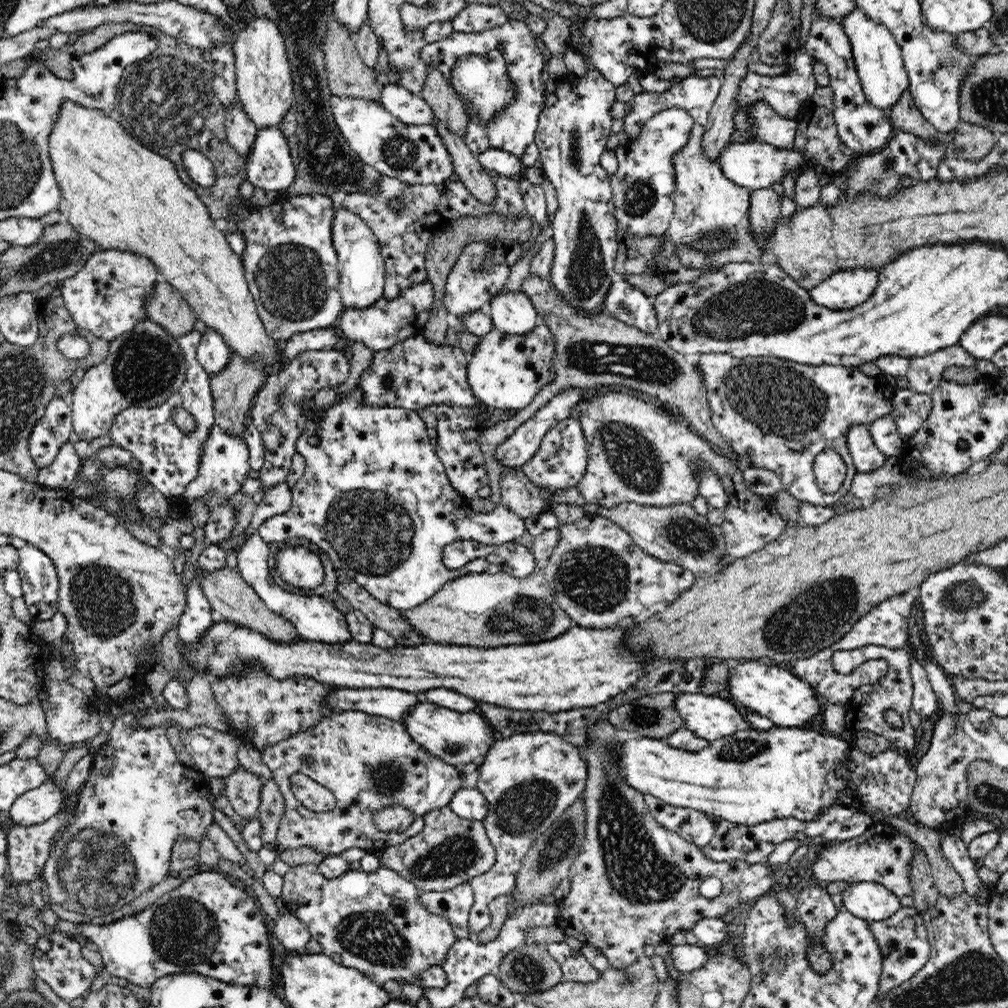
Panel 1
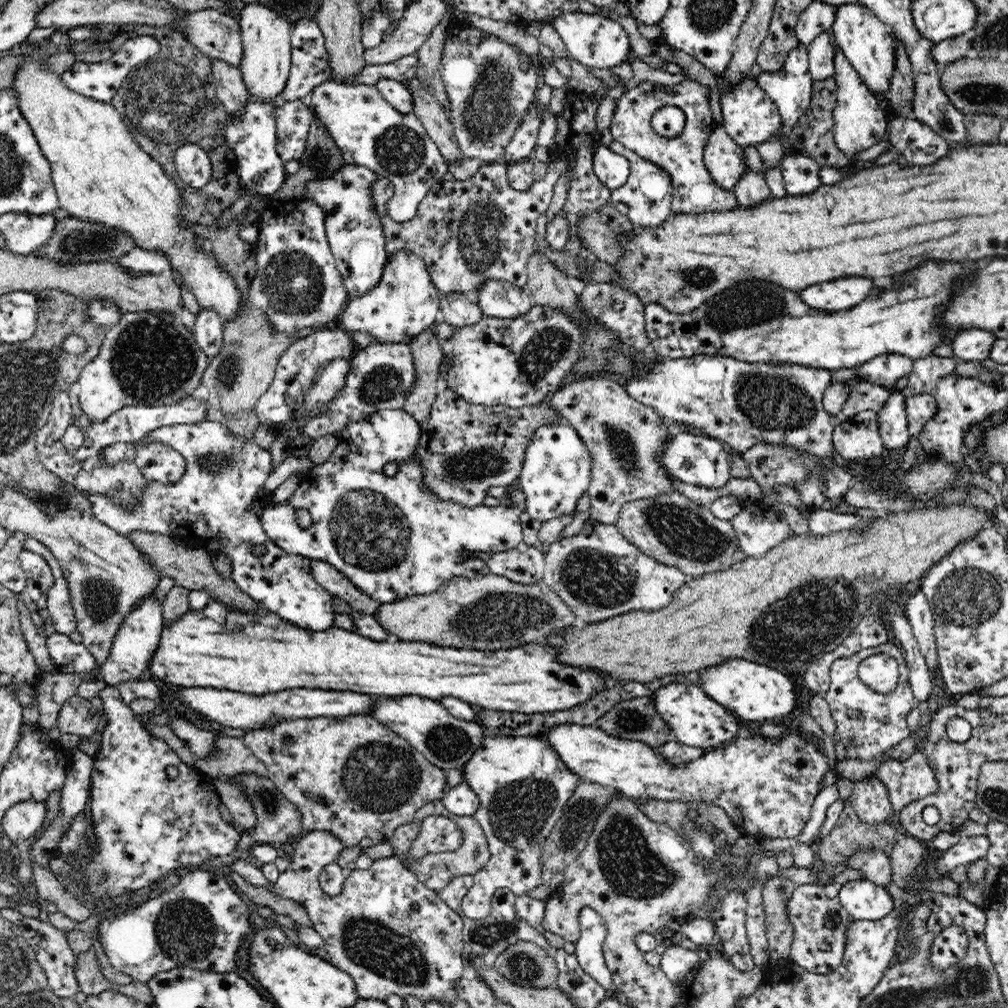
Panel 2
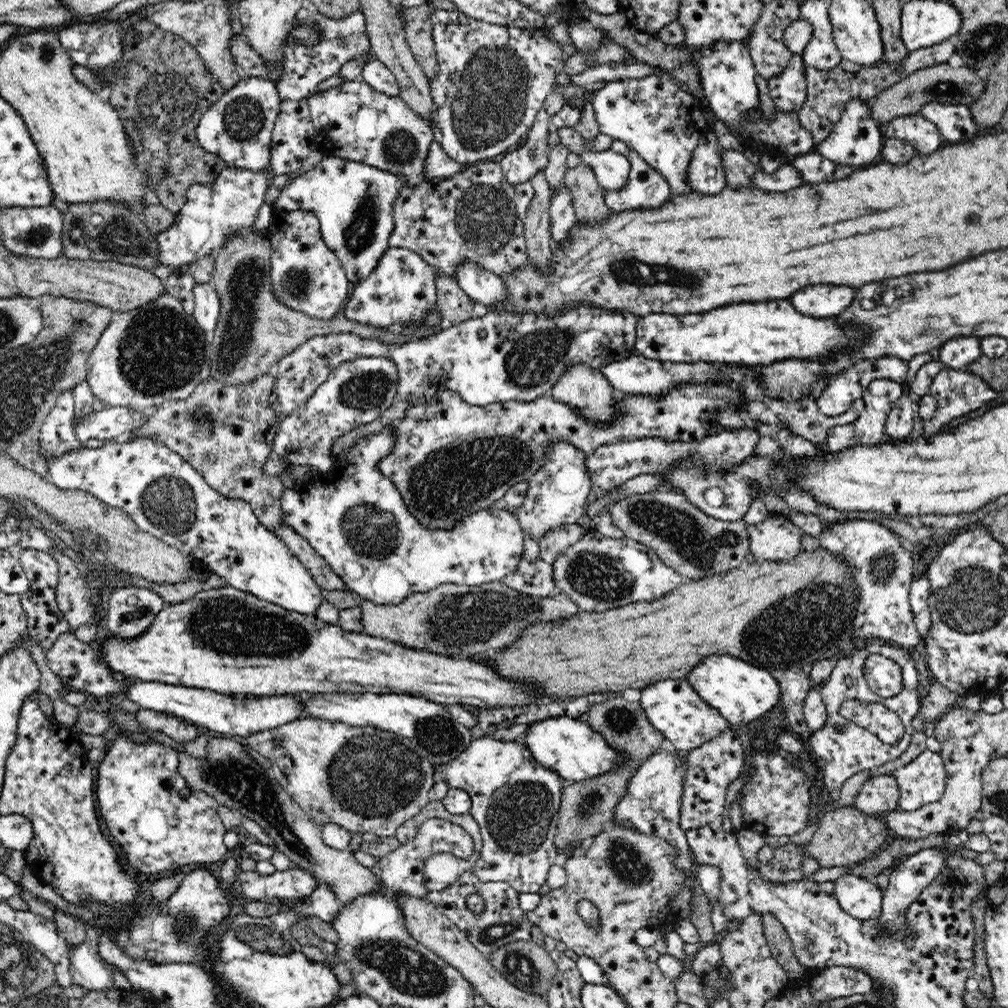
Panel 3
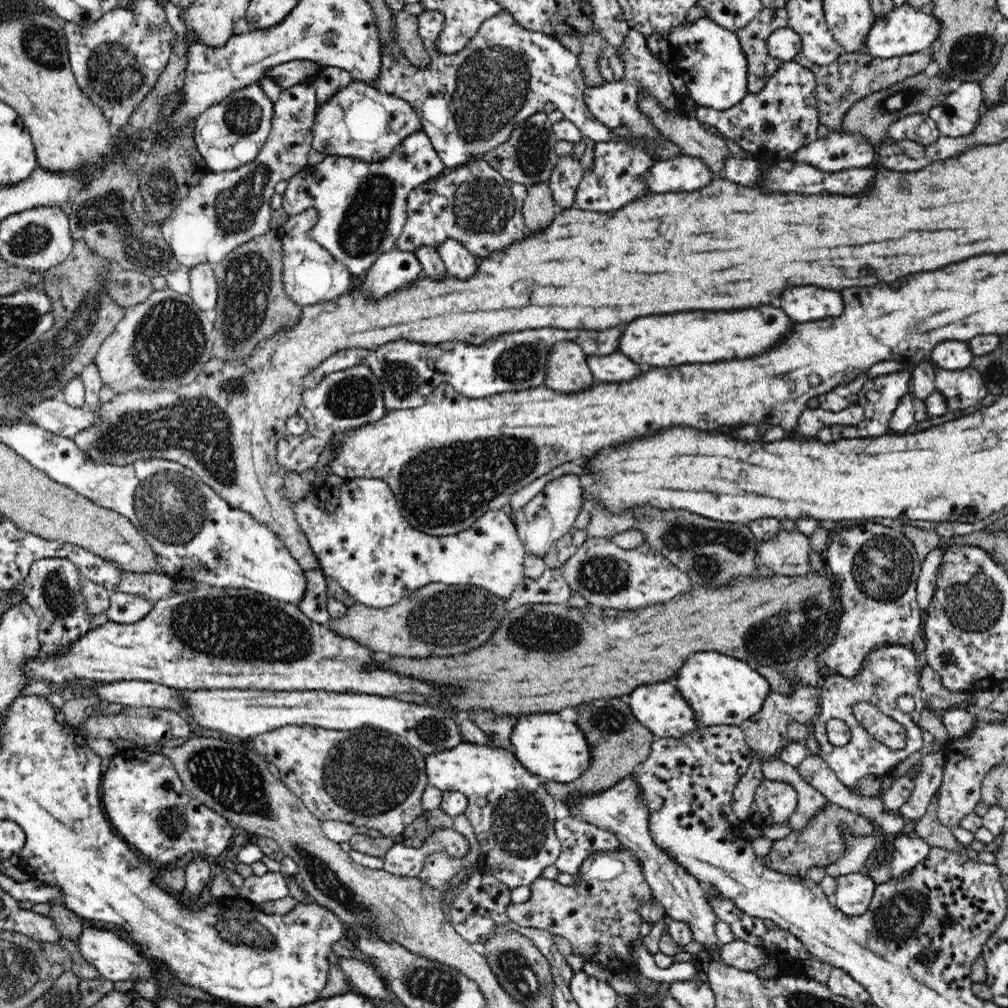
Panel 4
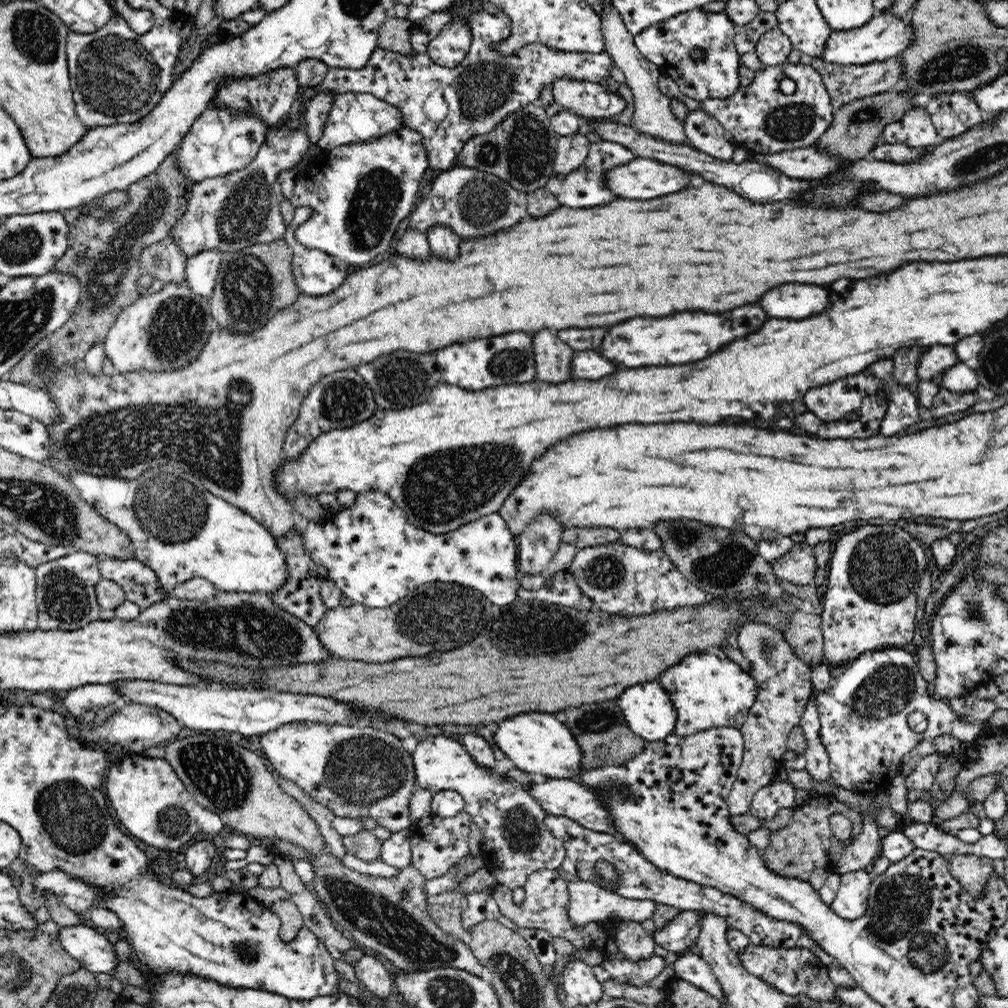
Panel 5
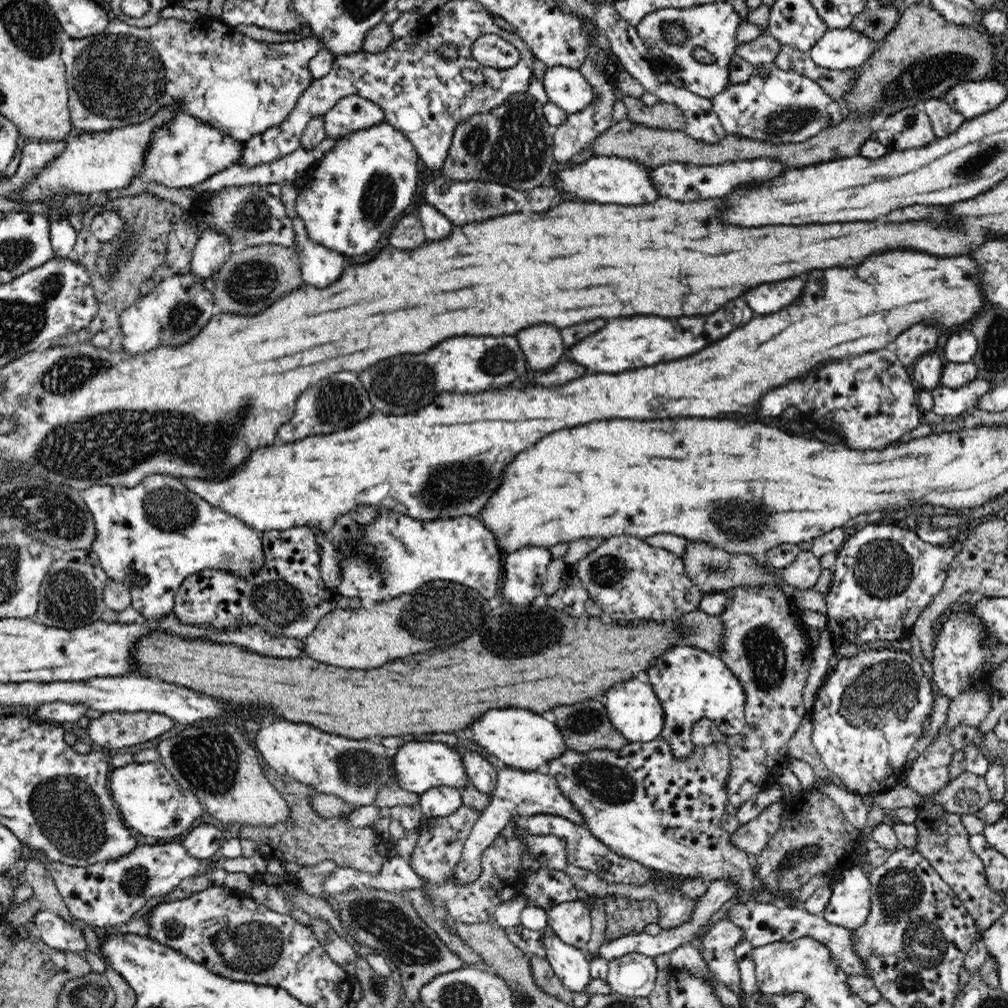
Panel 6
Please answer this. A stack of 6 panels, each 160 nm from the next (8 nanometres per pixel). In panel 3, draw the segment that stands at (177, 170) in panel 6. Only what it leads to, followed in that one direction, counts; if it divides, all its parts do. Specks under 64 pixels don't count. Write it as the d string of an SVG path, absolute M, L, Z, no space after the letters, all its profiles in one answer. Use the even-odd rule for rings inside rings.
M257 77L242 78L238 82L238 86L234 86L232 90L225 92L202 116L195 131L198 144L208 154L214 154L224 161L228 167L250 169L256 172L272 169L272 164L269 164L270 149L280 105L281 98L277 86L272 82Z

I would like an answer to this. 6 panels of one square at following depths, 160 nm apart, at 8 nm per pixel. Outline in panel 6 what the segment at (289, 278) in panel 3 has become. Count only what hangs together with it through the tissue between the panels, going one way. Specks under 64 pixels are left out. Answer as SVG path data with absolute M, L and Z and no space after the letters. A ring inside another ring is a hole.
M299 216L292 218L292 226L304 282L322 288L336 282L346 266L344 255L312 241L308 237L304 221Z

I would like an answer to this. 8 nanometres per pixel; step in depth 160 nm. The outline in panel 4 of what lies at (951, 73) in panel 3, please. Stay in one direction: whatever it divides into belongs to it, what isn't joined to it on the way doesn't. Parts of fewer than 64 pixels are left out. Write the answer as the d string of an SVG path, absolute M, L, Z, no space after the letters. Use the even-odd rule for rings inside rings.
M923 72L918 73L906 78L903 82L898 82L855 102L842 120L841 131L861 134L870 144L877 146L887 136L887 132L894 122L906 116L929 113L934 106L938 106L952 94L955 86L942 75L926 76Z

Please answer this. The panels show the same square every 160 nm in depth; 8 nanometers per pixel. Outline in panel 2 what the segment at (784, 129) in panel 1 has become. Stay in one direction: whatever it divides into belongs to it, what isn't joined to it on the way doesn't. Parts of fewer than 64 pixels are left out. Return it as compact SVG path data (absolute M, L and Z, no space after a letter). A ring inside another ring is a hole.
M718 76L719 105L723 117L722 127L738 145L746 147L748 145L766 142L772 134L782 136L782 117L774 101L768 94L762 91L754 79L744 78L740 84L730 86L730 90L725 90L722 84L722 76Z

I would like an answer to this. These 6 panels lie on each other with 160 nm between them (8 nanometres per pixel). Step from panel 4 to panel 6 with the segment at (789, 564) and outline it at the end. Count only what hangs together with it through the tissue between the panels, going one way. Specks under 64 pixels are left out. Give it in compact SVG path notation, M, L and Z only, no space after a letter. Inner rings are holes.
M802 551L791 566L782 569L783 580L798 591L808 591L818 584L821 561L810 551Z

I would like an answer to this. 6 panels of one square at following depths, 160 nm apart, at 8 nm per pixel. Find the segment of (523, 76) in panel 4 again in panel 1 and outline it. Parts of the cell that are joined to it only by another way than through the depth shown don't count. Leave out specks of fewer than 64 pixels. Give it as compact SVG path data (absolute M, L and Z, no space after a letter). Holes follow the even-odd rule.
M491 49L482 56L472 55L458 58L452 69L452 87L461 100L469 100L478 118L469 118L468 130L463 136L469 149L478 156L491 148L486 133L489 123L502 113L516 97L517 90L507 72L504 49Z

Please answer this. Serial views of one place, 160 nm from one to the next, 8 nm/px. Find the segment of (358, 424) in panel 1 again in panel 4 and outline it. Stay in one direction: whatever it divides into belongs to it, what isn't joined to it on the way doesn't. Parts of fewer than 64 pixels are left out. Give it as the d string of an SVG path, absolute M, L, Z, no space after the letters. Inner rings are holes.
M356 477L346 478L342 486L317 486L300 502L292 502L292 510L296 513L296 520L314 557L318 559L322 574L337 580L344 591L354 597L356 603L374 609L393 606L430 583L476 586L509 603L516 584L525 578L526 550L513 517L502 509L488 510L474 521L470 529L459 534L434 537L410 526L402 516L398 501L387 482Z

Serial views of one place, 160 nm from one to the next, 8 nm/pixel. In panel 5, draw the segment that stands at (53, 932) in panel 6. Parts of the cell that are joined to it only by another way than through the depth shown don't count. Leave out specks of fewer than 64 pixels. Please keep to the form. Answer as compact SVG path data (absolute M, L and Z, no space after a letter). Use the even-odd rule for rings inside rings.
M82 925L59 928L57 935L63 949L74 957L82 967L94 974L114 972L116 954L114 944L106 938L104 931Z

